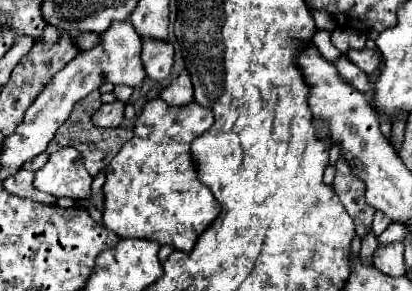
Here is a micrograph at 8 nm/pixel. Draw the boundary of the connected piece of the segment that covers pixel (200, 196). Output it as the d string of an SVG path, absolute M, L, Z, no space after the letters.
M161 98L145 104L141 116L135 122L133 138L125 144L119 154L107 166L107 182L103 184L103 224L119 238L147 238L159 244L169 244L175 250L191 252L197 236L211 224L219 214L219 204L211 190L197 180L195 166L191 162L191 142L201 136L213 124L213 112L191 102L185 108L171 108Z

